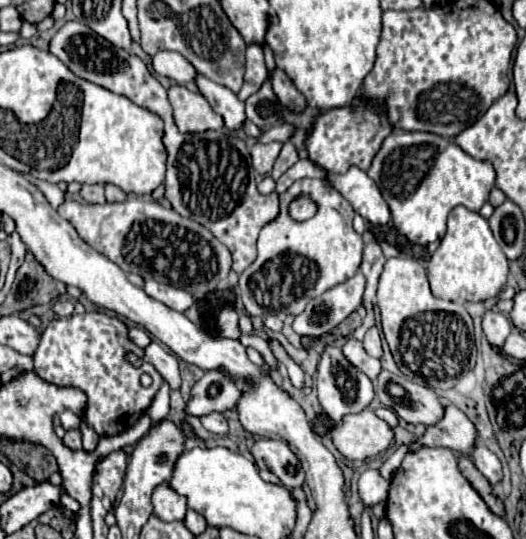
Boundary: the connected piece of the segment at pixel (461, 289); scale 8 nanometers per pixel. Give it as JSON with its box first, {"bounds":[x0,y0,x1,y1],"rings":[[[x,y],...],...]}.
{"bounds":[428,206,508,302],"rings":[[[456,206],[448,216],[448,232],[428,262],[432,294],[452,302],[486,302],[498,296],[508,278],[508,258],[492,236],[488,220],[478,212]]]}

